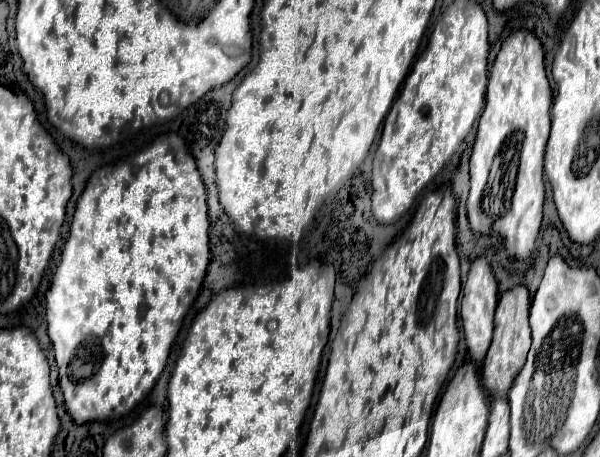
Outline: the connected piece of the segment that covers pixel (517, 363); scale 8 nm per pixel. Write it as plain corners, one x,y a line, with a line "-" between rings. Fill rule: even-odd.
517,285
499,297
499,307
495,311
495,331
493,341
487,351
487,357
483,361
483,387
489,393
489,397
505,397
513,379
525,365
529,345
531,345
531,333
529,333
529,291
525,285

